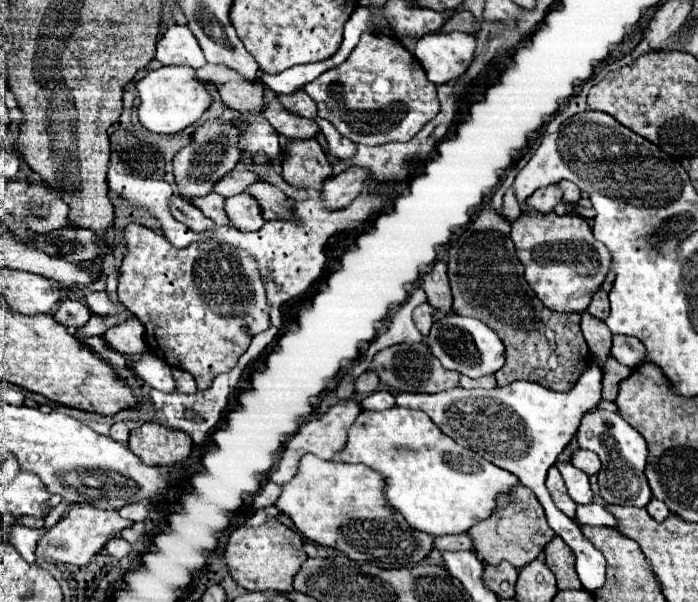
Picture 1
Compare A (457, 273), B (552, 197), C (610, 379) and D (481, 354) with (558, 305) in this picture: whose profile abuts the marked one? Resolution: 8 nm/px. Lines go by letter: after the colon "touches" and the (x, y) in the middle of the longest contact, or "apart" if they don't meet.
A: touches (528, 282)
B: touches (538, 211)
C: apart
D: apart

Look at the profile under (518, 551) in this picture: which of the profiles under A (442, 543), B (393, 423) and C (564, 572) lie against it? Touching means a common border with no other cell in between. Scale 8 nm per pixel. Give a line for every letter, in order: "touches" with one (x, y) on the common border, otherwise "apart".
A: touches (472, 540)
B: touches (495, 507)
C: touches (546, 545)

